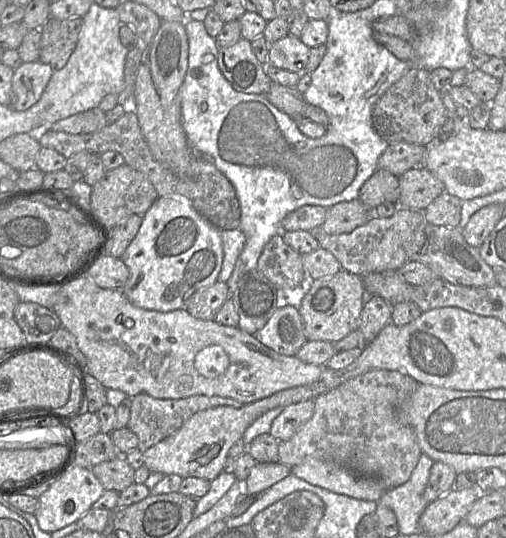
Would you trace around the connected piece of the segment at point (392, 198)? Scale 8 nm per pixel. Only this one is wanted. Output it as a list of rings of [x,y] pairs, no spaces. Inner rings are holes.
[[[377,169],[361,187],[358,199],[374,210],[383,203],[397,203],[399,195],[399,176],[384,169]]]

